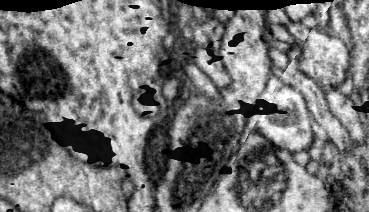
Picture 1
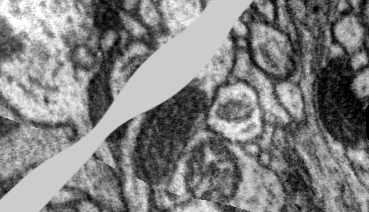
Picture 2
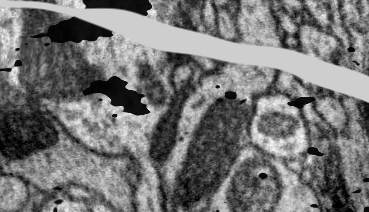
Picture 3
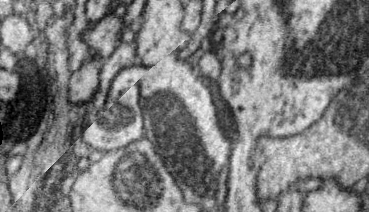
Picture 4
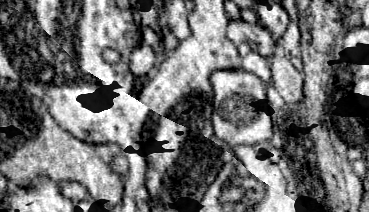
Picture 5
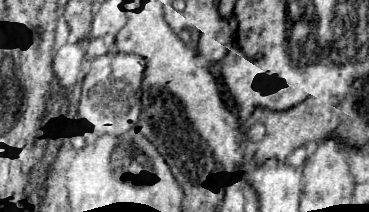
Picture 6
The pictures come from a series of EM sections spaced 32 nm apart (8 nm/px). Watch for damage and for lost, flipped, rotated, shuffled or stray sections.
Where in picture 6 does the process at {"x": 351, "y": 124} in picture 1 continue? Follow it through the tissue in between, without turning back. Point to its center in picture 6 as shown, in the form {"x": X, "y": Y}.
{"x": 67, "y": 62}

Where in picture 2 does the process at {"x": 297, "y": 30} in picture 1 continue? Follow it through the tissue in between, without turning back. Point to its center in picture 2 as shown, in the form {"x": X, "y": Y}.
{"x": 265, "y": 6}

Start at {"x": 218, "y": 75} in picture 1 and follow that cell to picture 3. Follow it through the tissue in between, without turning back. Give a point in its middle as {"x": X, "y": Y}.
{"x": 226, "y": 31}

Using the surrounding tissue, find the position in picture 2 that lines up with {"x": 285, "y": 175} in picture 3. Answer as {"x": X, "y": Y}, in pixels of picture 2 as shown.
{"x": 242, "y": 158}

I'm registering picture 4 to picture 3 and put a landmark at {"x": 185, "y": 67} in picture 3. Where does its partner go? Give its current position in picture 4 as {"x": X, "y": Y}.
{"x": 206, "y": 57}

